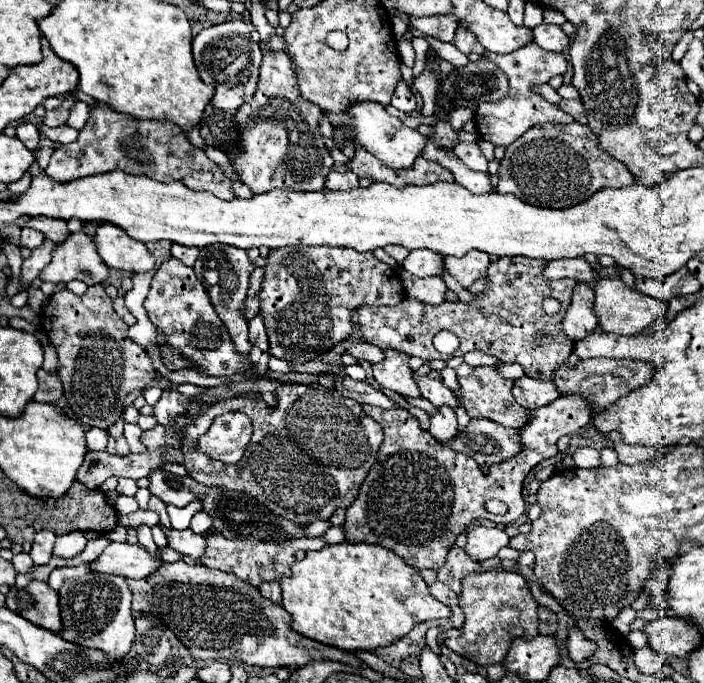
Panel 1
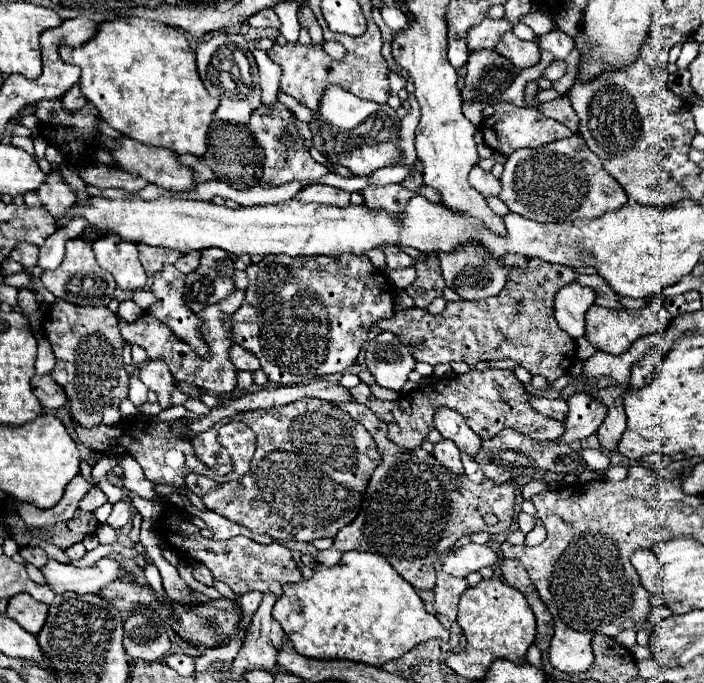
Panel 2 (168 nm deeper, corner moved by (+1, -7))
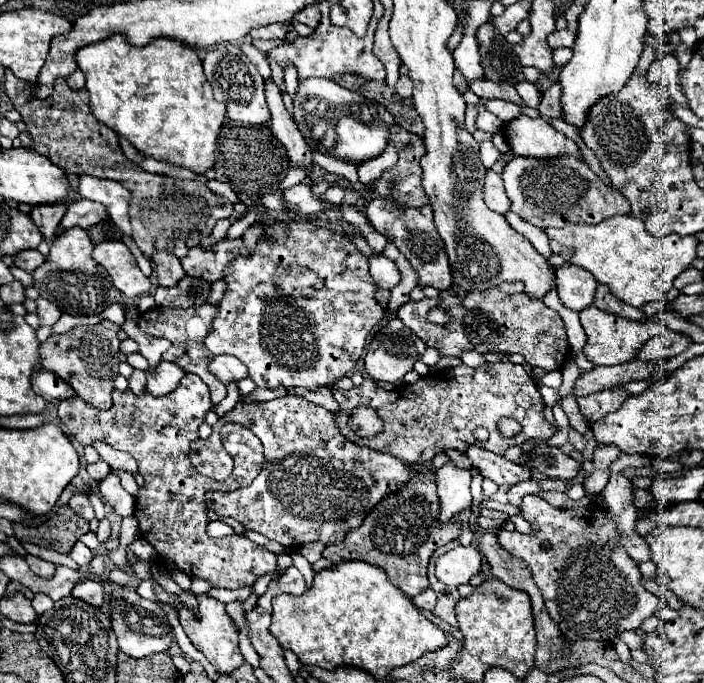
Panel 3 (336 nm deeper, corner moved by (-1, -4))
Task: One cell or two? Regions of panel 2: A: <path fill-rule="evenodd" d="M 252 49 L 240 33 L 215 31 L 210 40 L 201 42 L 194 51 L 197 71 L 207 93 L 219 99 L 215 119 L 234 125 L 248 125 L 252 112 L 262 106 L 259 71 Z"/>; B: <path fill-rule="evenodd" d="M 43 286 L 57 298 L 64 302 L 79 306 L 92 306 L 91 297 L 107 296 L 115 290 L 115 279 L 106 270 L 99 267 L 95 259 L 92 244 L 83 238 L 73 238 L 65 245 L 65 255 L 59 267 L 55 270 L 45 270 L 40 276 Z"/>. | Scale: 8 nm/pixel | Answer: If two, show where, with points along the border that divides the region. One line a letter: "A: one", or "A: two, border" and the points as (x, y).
A: one
B: one

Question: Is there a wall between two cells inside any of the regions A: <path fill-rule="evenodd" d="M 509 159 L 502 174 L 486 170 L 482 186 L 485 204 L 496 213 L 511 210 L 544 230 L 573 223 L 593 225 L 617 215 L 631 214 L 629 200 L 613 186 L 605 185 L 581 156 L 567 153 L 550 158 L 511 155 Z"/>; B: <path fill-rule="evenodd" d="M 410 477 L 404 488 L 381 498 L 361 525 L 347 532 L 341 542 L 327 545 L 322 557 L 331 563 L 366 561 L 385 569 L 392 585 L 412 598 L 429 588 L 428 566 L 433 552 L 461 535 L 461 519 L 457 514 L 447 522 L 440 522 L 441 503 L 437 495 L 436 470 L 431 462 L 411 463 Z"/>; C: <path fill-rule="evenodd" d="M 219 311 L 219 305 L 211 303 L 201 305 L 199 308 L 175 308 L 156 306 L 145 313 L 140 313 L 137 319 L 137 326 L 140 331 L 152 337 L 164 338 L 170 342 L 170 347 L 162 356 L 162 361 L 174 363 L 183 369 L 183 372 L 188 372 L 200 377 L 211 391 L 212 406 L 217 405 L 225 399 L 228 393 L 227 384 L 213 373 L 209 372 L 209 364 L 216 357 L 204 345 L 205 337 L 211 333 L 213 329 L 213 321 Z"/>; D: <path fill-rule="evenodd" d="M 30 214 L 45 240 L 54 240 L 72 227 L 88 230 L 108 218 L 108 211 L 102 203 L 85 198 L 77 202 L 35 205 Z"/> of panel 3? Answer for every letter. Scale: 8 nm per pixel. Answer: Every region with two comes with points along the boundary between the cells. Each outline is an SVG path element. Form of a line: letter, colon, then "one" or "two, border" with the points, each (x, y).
A: two, border (501, 174), (503, 188), (509, 200), (510, 209)
B: one
C: one
D: two, border (67, 203), (66, 210), (55, 230), (56, 235)

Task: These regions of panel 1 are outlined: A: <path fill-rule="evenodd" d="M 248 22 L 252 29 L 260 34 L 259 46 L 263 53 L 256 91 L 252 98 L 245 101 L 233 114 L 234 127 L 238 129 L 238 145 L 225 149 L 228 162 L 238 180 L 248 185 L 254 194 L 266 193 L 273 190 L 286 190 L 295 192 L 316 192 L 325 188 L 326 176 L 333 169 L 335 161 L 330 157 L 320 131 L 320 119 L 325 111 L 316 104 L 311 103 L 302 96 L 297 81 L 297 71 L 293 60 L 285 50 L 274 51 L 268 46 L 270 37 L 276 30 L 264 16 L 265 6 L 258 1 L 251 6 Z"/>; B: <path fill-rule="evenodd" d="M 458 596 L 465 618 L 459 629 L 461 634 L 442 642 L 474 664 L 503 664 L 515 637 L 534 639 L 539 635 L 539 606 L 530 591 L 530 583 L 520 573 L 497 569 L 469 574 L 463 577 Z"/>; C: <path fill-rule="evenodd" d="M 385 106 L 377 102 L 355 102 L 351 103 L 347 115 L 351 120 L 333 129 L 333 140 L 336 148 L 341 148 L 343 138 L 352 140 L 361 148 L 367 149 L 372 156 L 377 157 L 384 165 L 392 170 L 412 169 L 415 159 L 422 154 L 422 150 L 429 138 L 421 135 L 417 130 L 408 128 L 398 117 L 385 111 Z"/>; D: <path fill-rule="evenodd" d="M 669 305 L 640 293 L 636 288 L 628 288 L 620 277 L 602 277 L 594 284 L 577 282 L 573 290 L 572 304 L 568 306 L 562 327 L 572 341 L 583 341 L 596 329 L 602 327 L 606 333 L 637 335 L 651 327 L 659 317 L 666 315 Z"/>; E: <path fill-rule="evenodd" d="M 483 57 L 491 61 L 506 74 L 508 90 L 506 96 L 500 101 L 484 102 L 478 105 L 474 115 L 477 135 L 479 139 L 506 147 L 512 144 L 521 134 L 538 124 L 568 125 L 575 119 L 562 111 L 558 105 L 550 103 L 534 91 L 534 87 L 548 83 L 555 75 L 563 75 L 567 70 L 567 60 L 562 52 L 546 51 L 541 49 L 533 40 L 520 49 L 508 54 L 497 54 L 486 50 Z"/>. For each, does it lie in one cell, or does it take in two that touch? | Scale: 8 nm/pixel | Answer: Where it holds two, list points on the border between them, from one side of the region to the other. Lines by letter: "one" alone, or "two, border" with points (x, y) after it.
A: one
B: one
C: one
D: two, border (592, 285), (594, 311), (599, 324)
E: one

